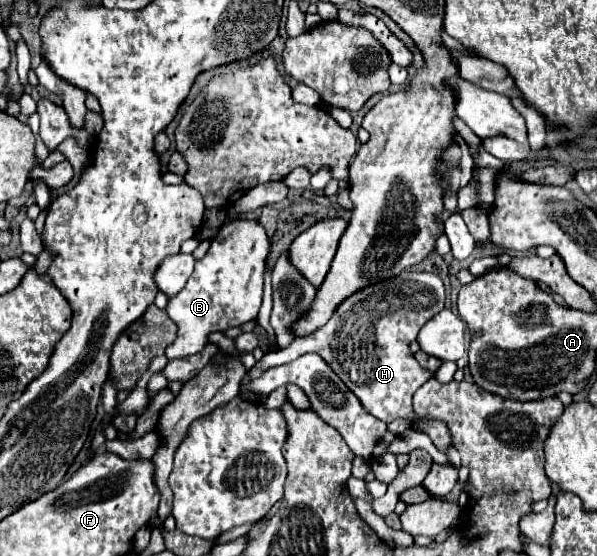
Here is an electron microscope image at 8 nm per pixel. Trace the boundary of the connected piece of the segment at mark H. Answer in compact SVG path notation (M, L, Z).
M403 271L397 277L365 287L359 293L345 299L335 311L335 315L329 319L329 323L317 329L315 333L303 339L293 339L293 343L289 343L289 347L285 349L265 353L265 357L257 361L255 367L249 371L249 377L253 379L253 375L261 375L261 371L289 363L299 355L315 351L357 395L357 399L361 401L365 411L369 411L369 415L381 419L383 423L407 419L411 423L411 429L429 435L433 445L445 453L453 445L447 425L441 419L417 415L413 411L411 401L413 393L425 381L433 379L435 373L425 371L409 349L409 343L417 337L419 329L443 307L445 287L439 275Z

